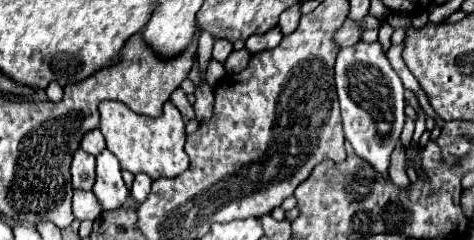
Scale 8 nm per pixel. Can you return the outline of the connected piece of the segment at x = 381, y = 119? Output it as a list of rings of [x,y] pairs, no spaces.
[[[360,40],[358,44],[340,50],[334,64],[334,80],[336,80],[336,92],[340,100],[346,140],[352,144],[354,152],[388,182],[390,156],[396,148],[398,136],[406,120],[402,80],[390,66],[382,50],[382,44],[378,40],[376,42]]]

